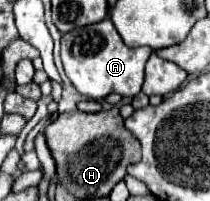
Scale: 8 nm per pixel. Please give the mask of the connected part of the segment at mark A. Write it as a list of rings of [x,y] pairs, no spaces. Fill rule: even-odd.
[[[109,19],[73,29],[61,37],[61,61],[65,73],[75,89],[89,99],[105,99],[109,93],[119,93],[123,97],[135,97],[141,93],[145,63],[151,53],[151,47],[127,47]]]

